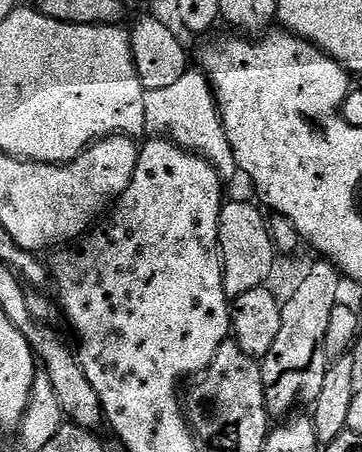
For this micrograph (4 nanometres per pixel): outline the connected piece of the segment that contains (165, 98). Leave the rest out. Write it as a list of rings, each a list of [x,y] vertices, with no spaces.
[[[183,71],[175,84],[159,90],[147,90],[144,98],[145,128],[149,135],[173,140],[191,152],[203,155],[223,179],[237,175],[235,155],[218,112],[214,90],[204,72]]]

